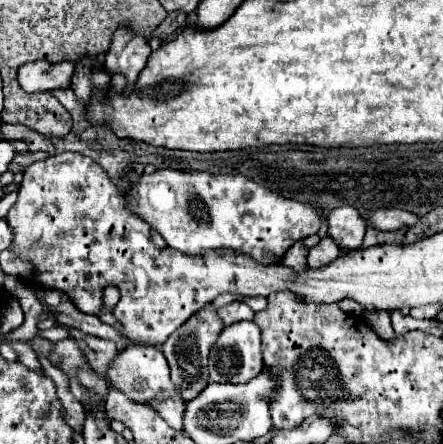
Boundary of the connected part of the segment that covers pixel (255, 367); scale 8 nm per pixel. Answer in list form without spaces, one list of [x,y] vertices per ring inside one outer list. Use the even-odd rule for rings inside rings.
[[[250,320],[226,326],[210,350],[210,358],[208,358],[210,382],[242,384],[256,378],[262,372],[262,368],[264,362],[262,362],[262,348],[260,348],[260,328]]]

